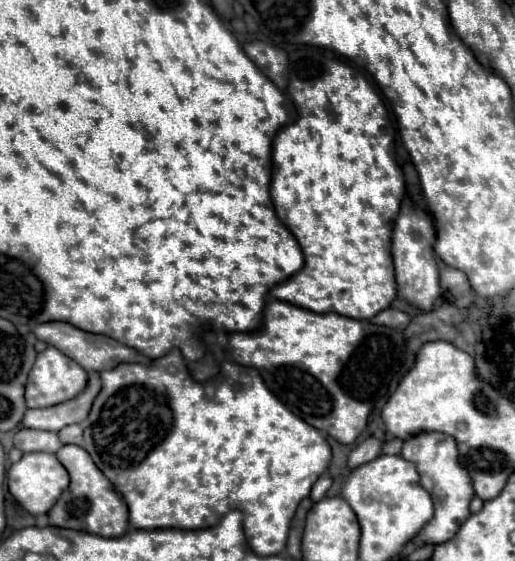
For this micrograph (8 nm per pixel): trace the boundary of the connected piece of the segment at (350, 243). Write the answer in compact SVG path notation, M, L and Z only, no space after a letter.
M333 60L333 70L327 72L327 74L323 74L321 78L303 80L303 78L291 76L289 78L287 92L289 92L289 96L295 102L295 108L299 112L299 118L297 118L297 122L285 126L277 134L277 138L273 140L271 198L273 198L273 204L275 204L275 210L277 210L279 220L297 238L297 242L299 242L299 246L303 250L303 256L305 256L305 266L297 274L293 274L287 282L277 284L271 290L271 296L279 298L279 300L285 300L289 304L307 308L311 312L317 312L317 314L335 312L335 314L349 316L349 318L355 318L355 320L371 320L381 310L389 308L389 304L397 296L397 282L395 282L395 270L393 270L393 258L391 258L391 232L393 232L393 224L395 224L395 218L397 218L397 212L399 212L399 204L401 204L401 200L405 196L405 176L403 176L403 170L399 168L399 164L395 160L395 153L393 152L394 136L392 135L392 138L383 138L387 134L387 130L383 130L383 128L391 125L390 120L387 119L386 107L383 106L383 100L379 98L377 90L367 82L367 78L361 72L353 70L349 64L343 64L339 60Z

